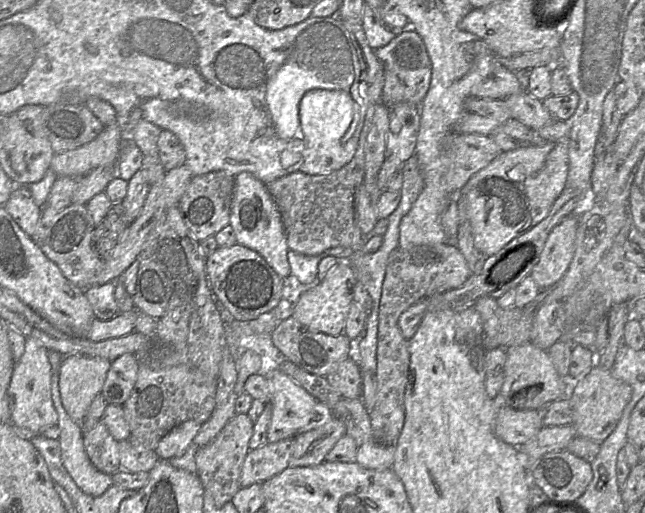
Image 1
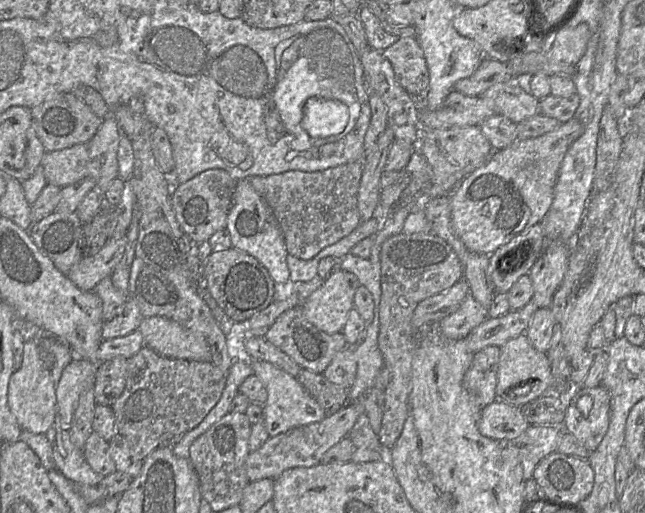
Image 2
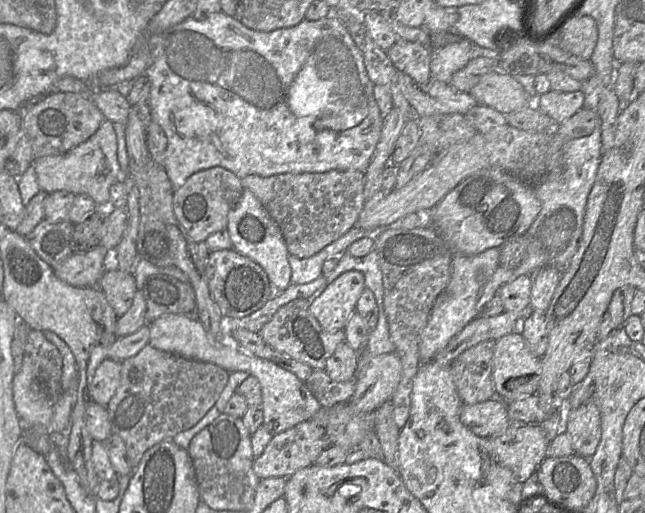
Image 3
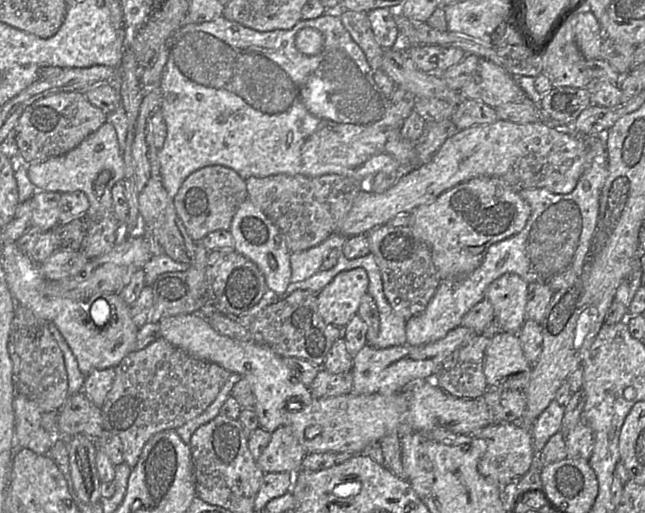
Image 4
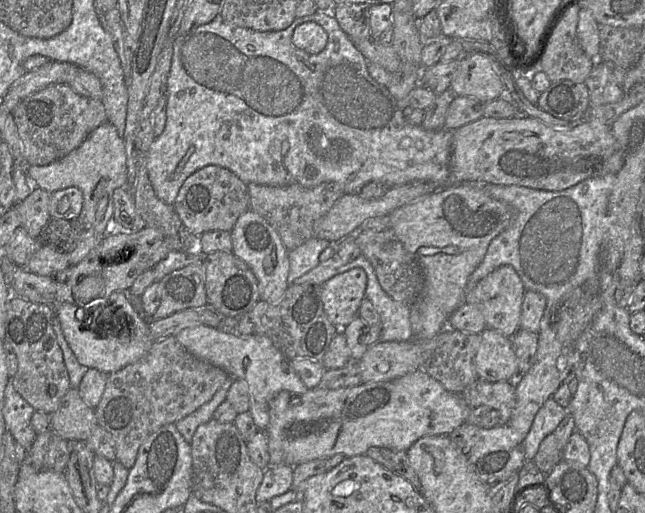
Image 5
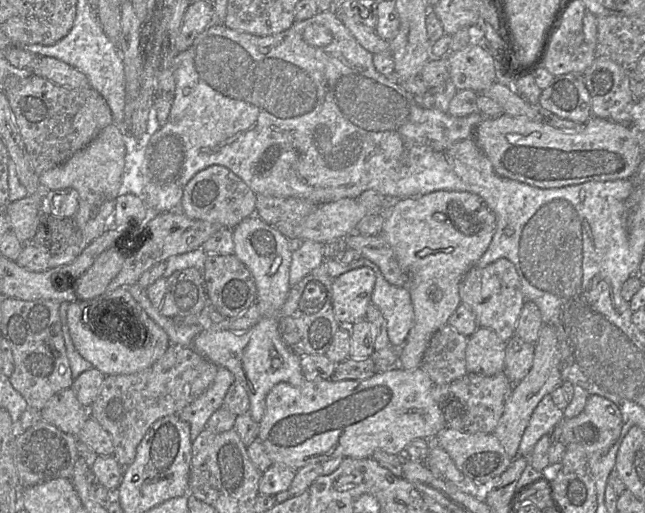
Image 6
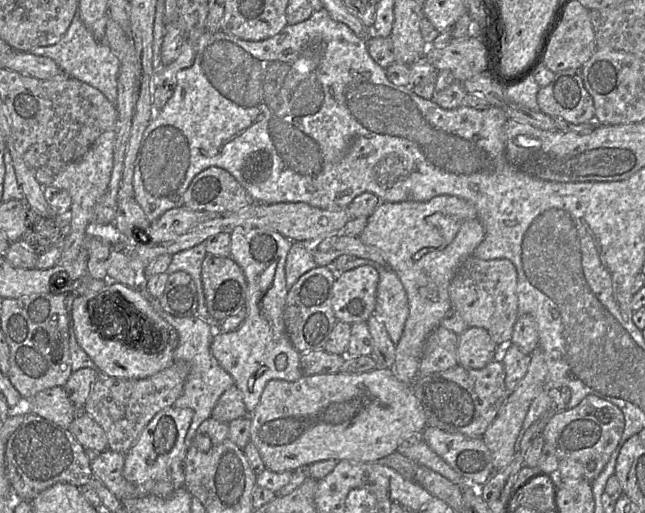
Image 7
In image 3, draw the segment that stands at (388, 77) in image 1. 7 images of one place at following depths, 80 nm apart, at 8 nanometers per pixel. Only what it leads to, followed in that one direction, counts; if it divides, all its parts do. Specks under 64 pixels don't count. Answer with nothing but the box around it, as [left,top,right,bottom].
[386,40,431,85]

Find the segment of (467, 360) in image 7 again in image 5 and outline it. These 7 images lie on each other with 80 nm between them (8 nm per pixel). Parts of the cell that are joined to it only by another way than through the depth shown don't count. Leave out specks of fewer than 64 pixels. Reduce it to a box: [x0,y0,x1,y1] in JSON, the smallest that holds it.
[475,327,520,382]

